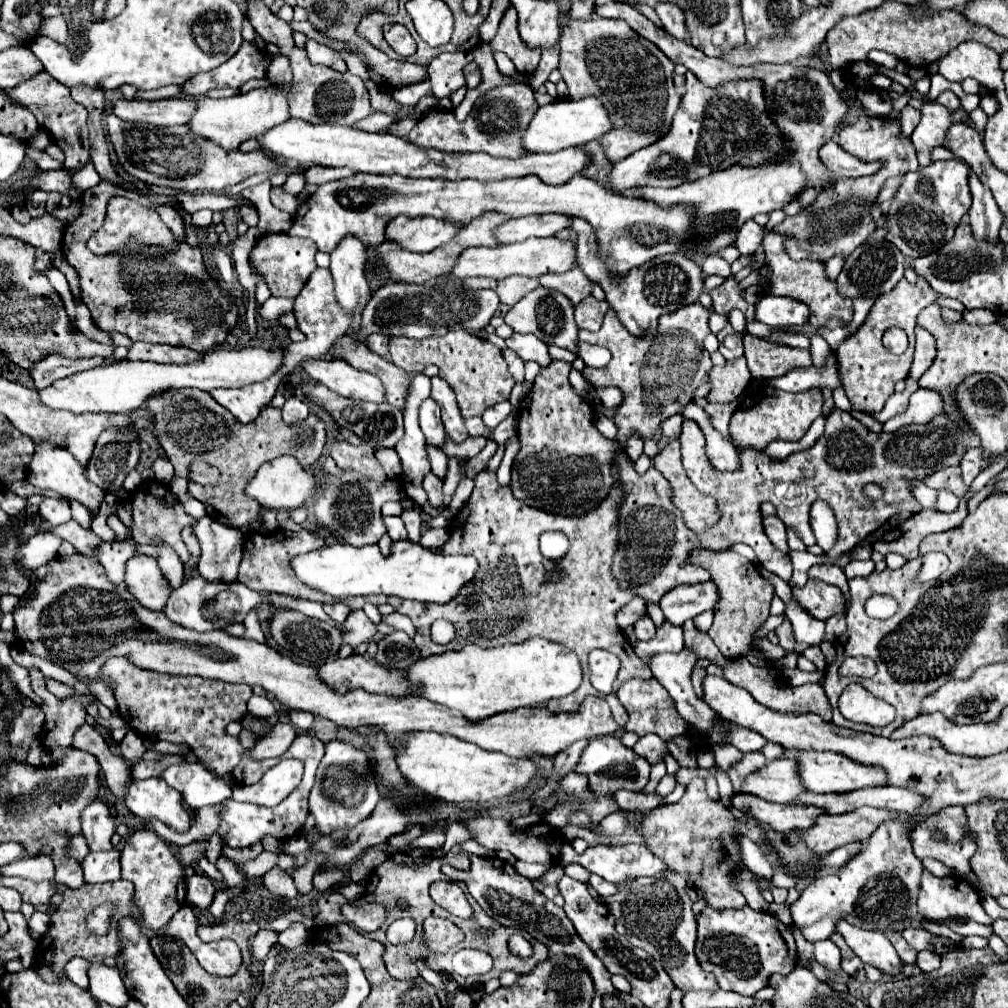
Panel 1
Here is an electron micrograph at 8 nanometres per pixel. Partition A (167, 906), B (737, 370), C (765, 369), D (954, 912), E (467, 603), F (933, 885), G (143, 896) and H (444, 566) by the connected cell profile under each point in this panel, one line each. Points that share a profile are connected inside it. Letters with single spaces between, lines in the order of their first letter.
A G
B
C
D F
E
H

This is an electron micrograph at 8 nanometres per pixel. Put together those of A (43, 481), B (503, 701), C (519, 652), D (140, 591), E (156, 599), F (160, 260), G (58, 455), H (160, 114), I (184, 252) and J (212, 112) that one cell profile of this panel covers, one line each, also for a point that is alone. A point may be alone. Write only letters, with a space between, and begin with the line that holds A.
A G
B C
D E
F I
H
J

